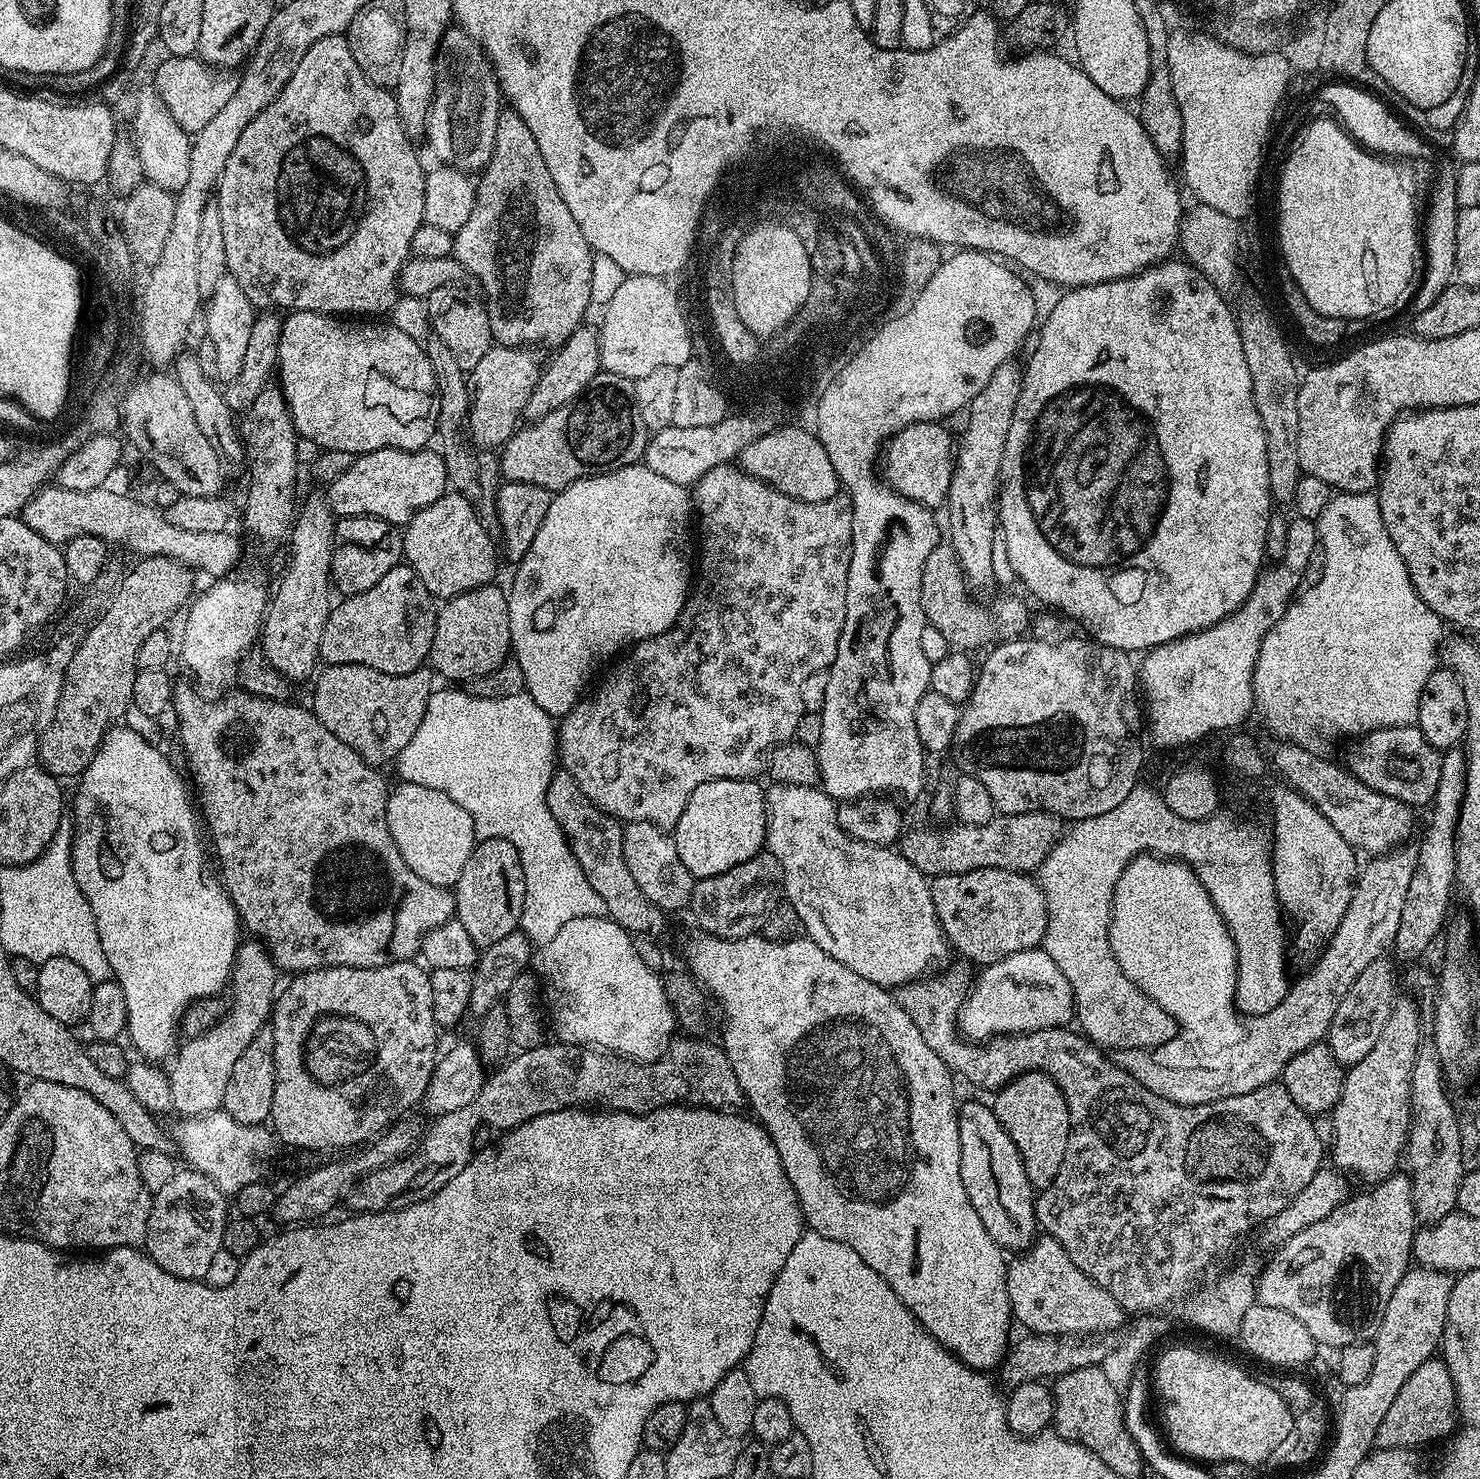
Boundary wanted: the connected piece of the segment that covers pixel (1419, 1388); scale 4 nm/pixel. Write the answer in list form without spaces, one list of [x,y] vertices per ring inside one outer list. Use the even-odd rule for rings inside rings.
[[[1433,1358],[1422,1362],[1422,1366],[1406,1378],[1402,1390],[1398,1390],[1398,1398],[1394,1398],[1390,1410],[1386,1410],[1386,1418],[1382,1418],[1382,1426],[1378,1426],[1375,1447],[1416,1450],[1419,1444],[1451,1437],[1457,1424],[1456,1387],[1452,1375],[1443,1359]]]

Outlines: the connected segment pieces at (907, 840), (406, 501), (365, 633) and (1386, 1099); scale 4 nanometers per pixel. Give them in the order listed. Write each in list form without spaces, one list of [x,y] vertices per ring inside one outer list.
[[[1045,812],[998,814],[982,826],[956,822],[951,826],[932,827],[936,828],[916,828],[898,844],[898,851],[929,878],[983,868],[1032,874],[1039,869],[1046,854],[1050,854],[1050,850],[1060,841],[1062,835],[1060,817]]]
[[[383,448],[357,455],[350,470],[333,484],[327,485],[326,503],[333,517],[377,516],[397,526],[407,525],[418,510],[430,506],[449,487],[444,457],[439,451],[407,452]]]
[[[407,563],[396,564],[370,590],[362,590],[362,594],[345,596],[341,604],[328,613],[326,626],[322,626],[322,642],[320,643],[320,660],[330,664],[361,664],[370,666],[382,674],[410,674],[417,672],[429,659],[434,642],[434,626],[438,611],[437,601],[426,590],[422,578]]]
[[[1397,997],[1370,1053],[1347,1069],[1339,1102],[1330,1114],[1334,1132],[1330,1158],[1337,1169],[1354,1172],[1366,1184],[1380,1183],[1397,1171],[1411,1124],[1410,1078],[1423,1040],[1420,1012],[1415,1002]]]

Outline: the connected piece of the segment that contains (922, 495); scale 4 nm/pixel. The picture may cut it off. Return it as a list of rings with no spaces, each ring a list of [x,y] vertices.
[[[935,420],[906,426],[887,441],[882,452],[882,476],[888,487],[933,510],[947,501],[954,471],[954,436],[952,440],[944,426]]]

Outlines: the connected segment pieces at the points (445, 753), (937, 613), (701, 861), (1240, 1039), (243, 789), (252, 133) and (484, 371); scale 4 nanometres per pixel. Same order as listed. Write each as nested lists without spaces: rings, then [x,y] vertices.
[[[456,686],[444,687],[448,688],[437,687],[433,691],[426,706],[426,714],[422,718],[422,726],[418,726],[418,730],[414,730],[414,738],[410,738],[410,742],[406,742],[406,746],[394,761],[394,769],[396,768],[397,774],[400,775],[399,779],[406,784],[417,784],[418,786],[426,786],[430,790],[438,790],[442,794],[446,794],[446,798],[454,798],[454,802],[458,802],[458,806],[462,806],[462,810],[466,810],[466,814],[470,814],[470,818],[474,818],[477,841],[502,838],[509,840],[514,846],[514,850],[518,850],[518,858],[524,867],[524,881],[526,882],[526,898],[524,899],[519,931],[524,932],[533,945],[548,944],[550,938],[554,938],[554,934],[558,934],[558,930],[562,930],[562,926],[566,926],[566,922],[574,922],[574,918],[604,916],[602,898],[598,898],[594,886],[590,886],[590,882],[586,882],[586,874],[582,874],[582,866],[578,862],[578,858],[574,858],[572,847],[568,844],[568,838],[560,828],[560,823],[554,818],[554,814],[550,812],[548,805],[548,787],[554,775],[552,763],[555,765],[558,760],[558,728],[553,717],[548,716],[546,710],[542,710],[542,706],[538,706],[538,702],[534,702],[534,698],[529,696],[527,691],[514,694],[513,697],[484,698],[473,696],[468,690],[459,692],[456,689],[459,687]]]
[[[941,542],[937,548],[930,550],[926,566],[922,566],[922,610],[925,621],[945,636],[949,646],[956,650],[987,649],[997,642],[1023,637],[1029,631],[1030,615],[1022,601],[1008,596],[998,601],[993,608],[983,608],[978,601],[972,600],[971,594],[970,585],[964,578],[964,571],[956,560],[951,543]]]
[[[721,778],[702,782],[694,794],[690,794],[690,802],[686,802],[686,810],[682,810],[682,818],[678,818],[674,829],[674,839],[678,846],[678,858],[682,858],[686,870],[697,878],[722,874],[762,851],[768,834],[768,801],[765,789],[756,785],[752,778]]]
[[[1401,846],[1391,852],[1377,855],[1368,865],[1359,869],[1352,894],[1352,901],[1338,926],[1338,930],[1328,940],[1319,953],[1316,965],[1289,987],[1286,998],[1270,1010],[1270,1014],[1248,1016],[1241,1019],[1237,1032],[1231,1036],[1218,1038],[1210,1030],[1205,1031],[1202,1039],[1198,1036],[1177,1034],[1170,1042],[1157,1048],[1121,1048],[1111,1053],[1119,1068],[1126,1070],[1130,1078],[1137,1080],[1150,1094],[1158,1094],[1158,1098],[1166,1098],[1166,1102],[1174,1102],[1182,1106],[1202,1106],[1210,1102],[1218,1102],[1222,1098],[1234,1098],[1242,1094],[1250,1094],[1250,1090],[1258,1090],[1267,1084],[1275,1084],[1283,1077],[1284,1067],[1302,1050],[1321,1043],[1328,1035],[1328,1027],[1334,1021],[1339,1003],[1346,997],[1355,979],[1380,956],[1385,955],[1395,945],[1398,934],[1398,922],[1402,919],[1402,905],[1406,902],[1406,890],[1410,887],[1410,877],[1414,875],[1416,865],[1416,848]]]
[[[177,687],[172,699],[172,712],[180,723],[180,744],[184,747],[184,756],[188,759],[189,770],[192,771],[191,783],[202,809],[202,820],[206,825],[207,835],[208,832],[212,835],[212,844],[216,847],[217,858],[220,859],[218,876],[232,900],[232,905],[236,907],[243,927],[247,931],[249,928],[253,932],[249,933],[268,949],[268,955],[277,969],[284,971],[285,968],[288,974],[299,974],[330,966],[373,968],[413,959],[421,951],[424,935],[455,917],[456,897],[449,889],[434,886],[426,882],[426,878],[418,878],[418,874],[414,874],[414,870],[406,866],[406,858],[402,858],[394,842],[394,834],[390,834],[390,826],[386,822],[390,784],[376,773],[379,771],[373,765],[367,764],[353,748],[346,746],[342,738],[330,734],[330,730],[326,730],[326,726],[322,726],[319,718],[307,707],[299,708],[293,702],[283,700],[267,700],[243,690],[232,690],[219,698],[209,698],[203,691],[192,688]]]
[[[343,35],[327,36],[318,42],[314,42],[314,46],[310,46],[306,50],[306,54],[302,54],[302,62],[298,62],[298,66],[294,70],[294,74],[283,90],[278,94],[278,98],[274,98],[274,102],[270,102],[268,106],[256,118],[254,118],[244,130],[242,136],[238,138],[238,142],[234,145],[234,150],[230,150],[230,158],[226,161],[226,170],[222,170],[222,178],[218,185],[218,191],[214,196],[214,203],[218,206],[218,210],[222,210],[222,235],[224,244],[226,245],[226,262],[228,263],[227,275],[232,276],[238,282],[238,286],[242,286],[242,294],[246,294],[246,298],[250,298],[250,302],[260,310],[291,310],[294,312],[323,312],[331,314],[337,318],[343,317],[344,312],[353,312],[356,318],[376,318],[379,312],[387,313],[398,297],[398,285],[400,282],[400,271],[406,261],[413,255],[411,243],[414,240],[414,234],[418,228],[424,223],[424,178],[426,175],[425,165],[420,165],[420,156],[416,153],[416,148],[411,144],[409,133],[406,131],[404,124],[400,121],[400,111],[396,105],[395,95],[389,89],[382,86],[374,86],[374,82],[370,82],[370,78],[366,78],[366,74],[362,74],[362,66],[358,66],[358,62],[354,62],[354,54],[350,54],[350,46],[347,39]]]
[[[494,346],[470,370],[471,404],[468,410],[467,431],[473,445],[484,450],[499,449],[516,433],[526,402],[540,381],[542,360],[531,347],[510,348]]]

